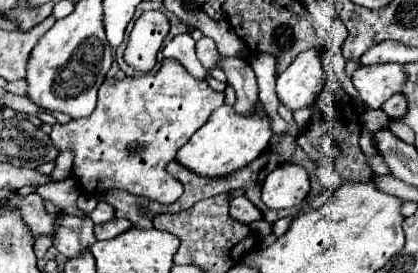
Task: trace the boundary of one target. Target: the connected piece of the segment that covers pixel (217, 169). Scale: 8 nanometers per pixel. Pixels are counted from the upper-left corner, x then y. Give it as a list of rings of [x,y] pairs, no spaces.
[[[257,104],[255,114],[251,116],[237,116],[233,106],[217,108],[209,116],[209,120],[195,132],[195,136],[177,152],[175,162],[205,178],[223,178],[249,166],[267,148],[273,136],[269,128],[269,118],[261,108],[263,106]]]

